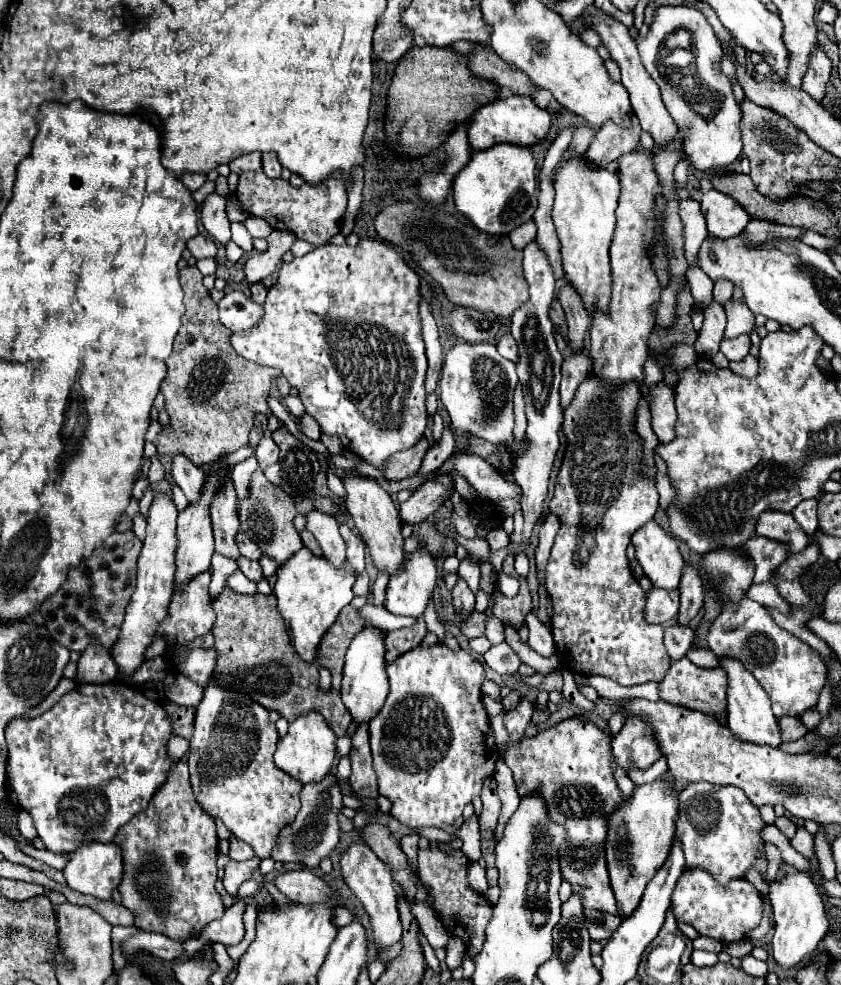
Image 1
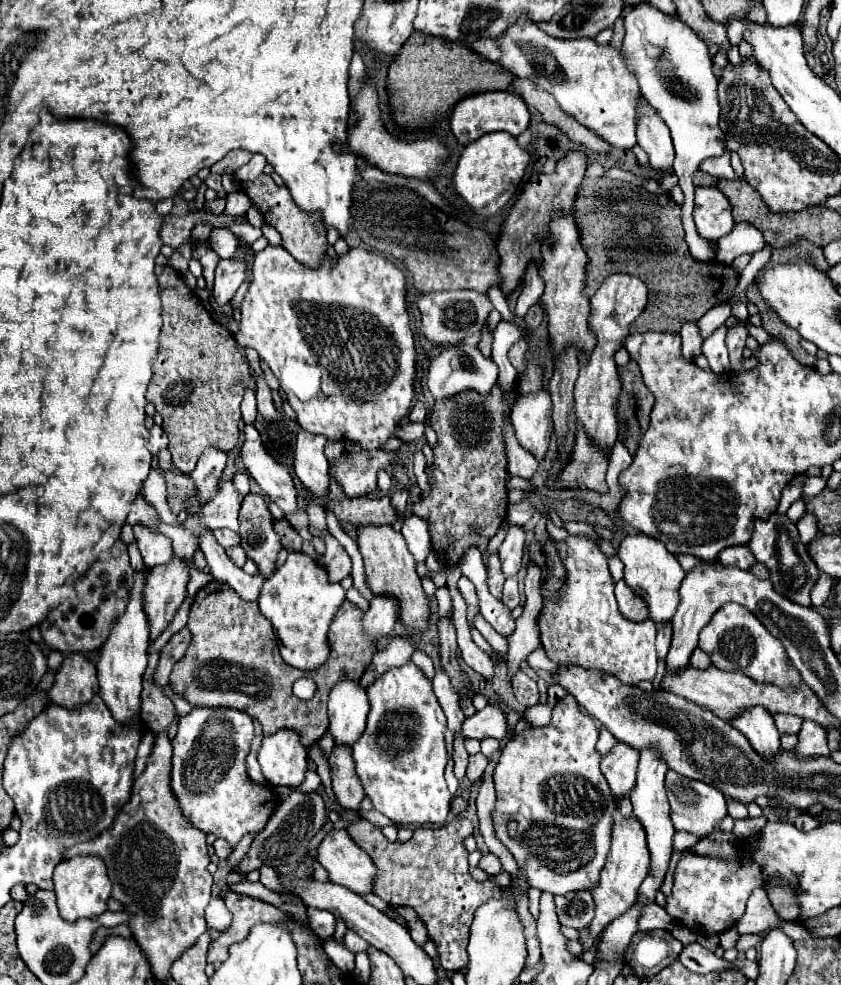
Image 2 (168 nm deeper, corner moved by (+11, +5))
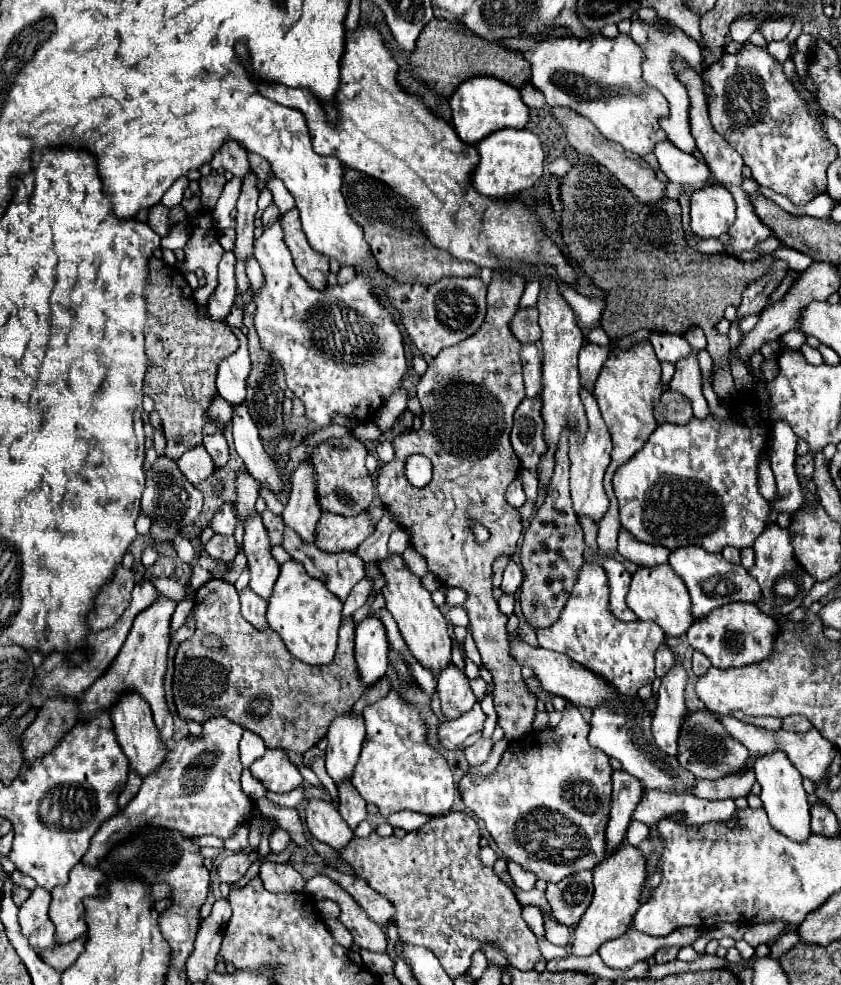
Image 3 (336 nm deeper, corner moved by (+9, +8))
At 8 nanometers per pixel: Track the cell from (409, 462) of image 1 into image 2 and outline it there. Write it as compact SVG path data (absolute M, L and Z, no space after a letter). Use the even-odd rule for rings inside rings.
M360 451L342 455L334 467L334 477L342 483L346 497L362 497L376 489L376 475L396 461L396 451Z

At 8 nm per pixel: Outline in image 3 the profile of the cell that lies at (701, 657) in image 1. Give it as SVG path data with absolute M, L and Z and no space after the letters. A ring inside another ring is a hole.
M694 652L694 660L692 660L692 670L696 676L704 676L708 672L712 664L708 664L708 658L702 652Z

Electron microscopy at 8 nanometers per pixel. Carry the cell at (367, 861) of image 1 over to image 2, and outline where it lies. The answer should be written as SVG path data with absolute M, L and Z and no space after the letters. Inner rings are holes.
M344 829L330 831L318 849L318 863L328 871L332 883L344 885L358 895L374 893L374 877L378 873L370 855L362 851Z

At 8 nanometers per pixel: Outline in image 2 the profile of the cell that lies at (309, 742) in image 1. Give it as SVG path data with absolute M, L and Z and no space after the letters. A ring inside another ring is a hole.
M282 729L264 737L258 763L270 785L298 787L308 771L308 749L296 731Z

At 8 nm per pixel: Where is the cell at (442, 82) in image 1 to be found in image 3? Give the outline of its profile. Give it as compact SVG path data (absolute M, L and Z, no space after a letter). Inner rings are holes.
M434 18L428 28L420 34L416 48L410 56L410 64L414 68L414 76L422 80L430 80L430 84L444 96L450 96L460 82L474 76L494 76L514 88L522 88L530 82L530 62L522 52L514 52L500 42L488 42L476 34L472 34L464 24Z

